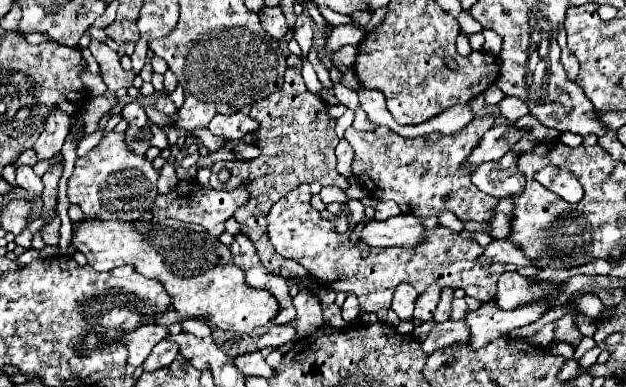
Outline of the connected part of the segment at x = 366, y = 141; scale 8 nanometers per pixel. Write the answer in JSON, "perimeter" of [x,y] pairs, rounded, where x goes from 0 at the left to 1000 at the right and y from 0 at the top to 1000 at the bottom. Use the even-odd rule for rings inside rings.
{"perimeter":[[[778,297],[778,302],[759,302],[746,328],[740,328],[736,339],[730,339],[727,349],[695,349],[695,344],[685,344],[685,349],[676,349],[676,354],[660,354],[660,359],[650,359],[650,354],[641,354],[634,344],[628,344],[621,328],[602,328],[596,344],[586,344],[586,339],[570,339],[567,328],[558,328],[551,339],[551,359],[558,364],[558,375],[564,380],[567,390],[567,406],[564,406],[564,452],[586,483],[586,494],[599,509],[599,514],[609,514],[609,519],[631,519],[637,525],[637,540],[641,550],[657,550],[657,556],[701,556],[704,545],[720,545],[727,550],[736,571],[743,566],[756,566],[756,571],[778,571],[784,561],[784,535],[797,519],[791,509],[781,509],[781,504],[772,504],[749,463],[752,442],[740,442],[733,437],[733,421],[740,421],[740,411],[752,395],[752,380],[759,380],[759,370],[765,370],[765,359],[772,354],[772,344],[788,323],[788,302]],[[714,447],[736,447],[736,483],[653,483],[653,478],[679,478],[679,473],[698,473],[698,468],[708,468],[708,457]]]}

